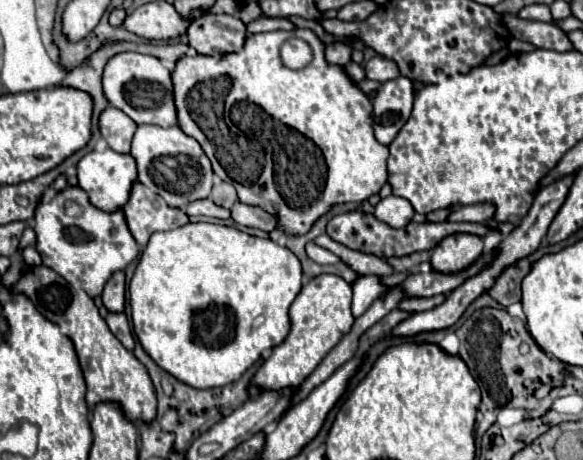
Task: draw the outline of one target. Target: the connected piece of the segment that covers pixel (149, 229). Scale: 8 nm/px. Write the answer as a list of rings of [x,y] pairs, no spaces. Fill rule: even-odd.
[[[135,180],[123,212],[139,246],[145,246],[149,236],[157,230],[173,230],[187,224],[187,214],[183,210],[171,208],[161,198],[151,196],[139,180]]]

